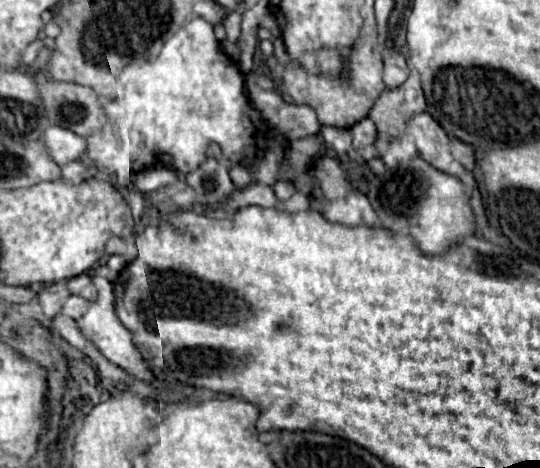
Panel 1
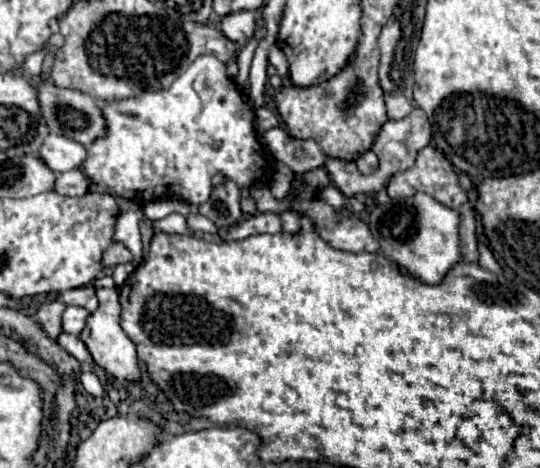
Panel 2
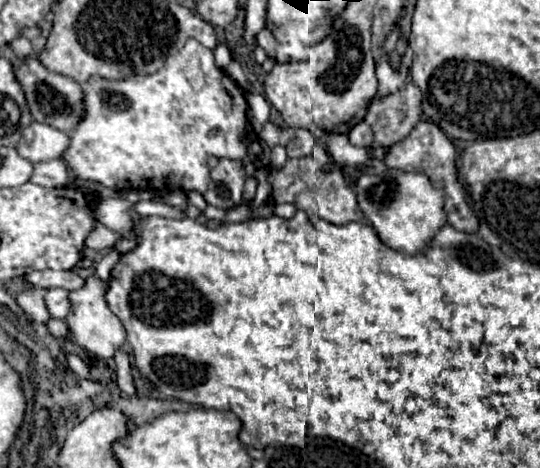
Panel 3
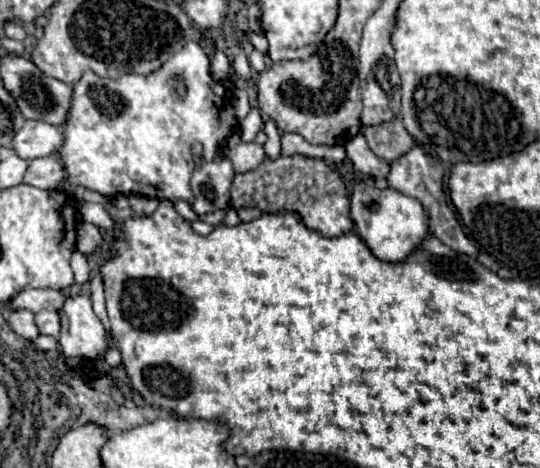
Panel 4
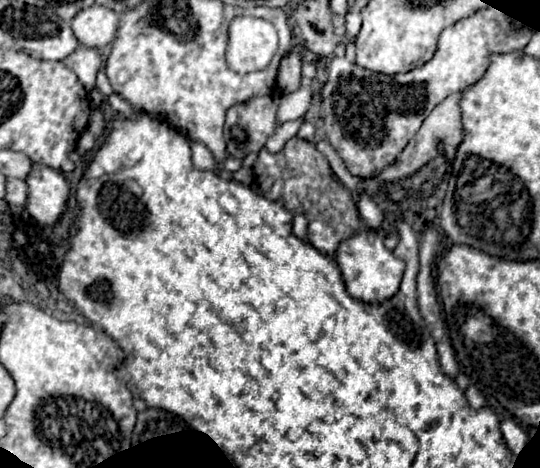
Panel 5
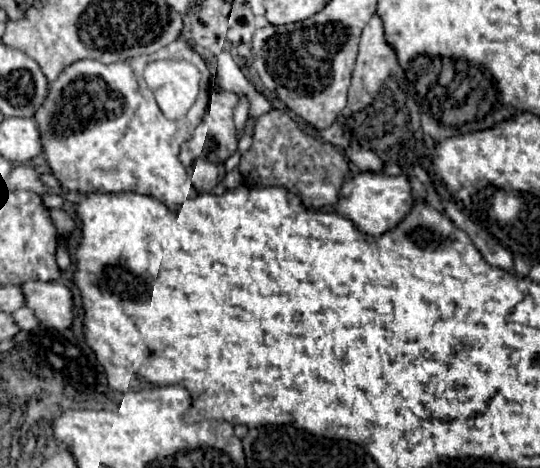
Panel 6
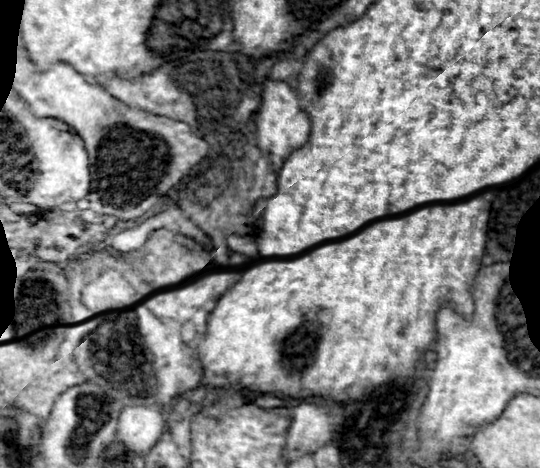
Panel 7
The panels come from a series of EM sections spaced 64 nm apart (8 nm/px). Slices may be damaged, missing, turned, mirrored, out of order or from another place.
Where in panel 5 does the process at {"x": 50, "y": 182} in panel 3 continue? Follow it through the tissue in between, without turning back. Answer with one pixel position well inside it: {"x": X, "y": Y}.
{"x": 84, "y": 62}

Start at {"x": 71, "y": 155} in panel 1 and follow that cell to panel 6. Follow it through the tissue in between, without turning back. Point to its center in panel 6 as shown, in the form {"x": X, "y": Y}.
{"x": 18, "y": 140}

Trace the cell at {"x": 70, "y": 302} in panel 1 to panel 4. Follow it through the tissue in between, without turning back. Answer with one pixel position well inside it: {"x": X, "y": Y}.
{"x": 47, "y": 322}

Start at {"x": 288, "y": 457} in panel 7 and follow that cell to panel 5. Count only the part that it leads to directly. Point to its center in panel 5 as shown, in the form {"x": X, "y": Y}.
{"x": 47, "y": 191}

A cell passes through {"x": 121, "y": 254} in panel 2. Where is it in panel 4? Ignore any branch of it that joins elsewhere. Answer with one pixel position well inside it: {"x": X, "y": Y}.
{"x": 89, "y": 238}

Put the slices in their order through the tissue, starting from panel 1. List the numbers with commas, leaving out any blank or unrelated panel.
1, 2, 3, 4, 5, 6, 7

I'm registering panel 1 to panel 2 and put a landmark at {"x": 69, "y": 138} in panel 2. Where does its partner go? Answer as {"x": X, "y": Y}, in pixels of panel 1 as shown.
{"x": 65, "y": 129}

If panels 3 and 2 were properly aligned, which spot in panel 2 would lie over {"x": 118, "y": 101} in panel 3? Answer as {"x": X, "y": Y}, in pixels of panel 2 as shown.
{"x": 126, "y": 113}

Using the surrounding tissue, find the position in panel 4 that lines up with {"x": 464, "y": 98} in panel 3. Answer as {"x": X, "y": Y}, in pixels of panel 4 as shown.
{"x": 451, "y": 117}

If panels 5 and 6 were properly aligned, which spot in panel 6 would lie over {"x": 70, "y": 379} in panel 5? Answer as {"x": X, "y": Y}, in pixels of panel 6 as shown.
{"x": 167, "y": 441}

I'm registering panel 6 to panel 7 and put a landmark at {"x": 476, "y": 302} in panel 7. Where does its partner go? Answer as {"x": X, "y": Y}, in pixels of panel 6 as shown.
{"x": 196, "y": 424}

